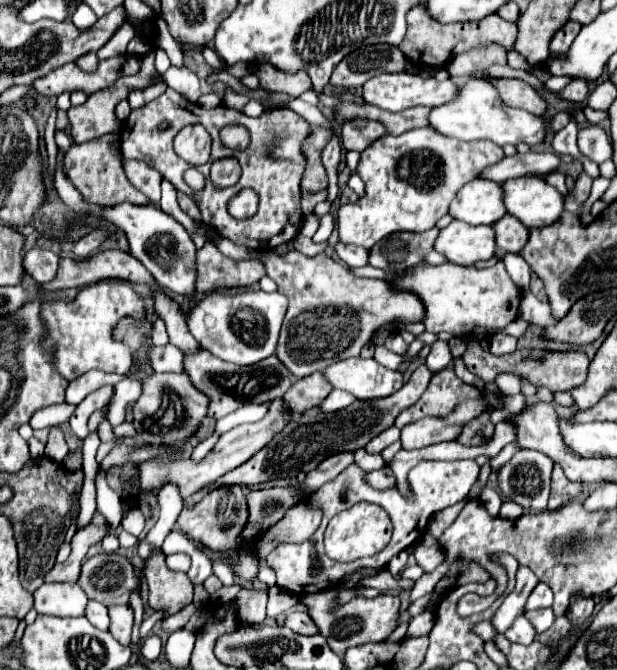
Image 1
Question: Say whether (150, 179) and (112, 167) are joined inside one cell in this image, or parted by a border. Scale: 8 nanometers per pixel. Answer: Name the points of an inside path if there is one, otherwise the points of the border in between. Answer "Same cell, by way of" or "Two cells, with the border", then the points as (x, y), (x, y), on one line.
Two cells, with the border (121, 159), (123, 169), (126, 176), (130, 179), (131, 185), (134, 185), (135, 189), (140, 190), (142, 194), (145, 194), (150, 199), (150, 203)

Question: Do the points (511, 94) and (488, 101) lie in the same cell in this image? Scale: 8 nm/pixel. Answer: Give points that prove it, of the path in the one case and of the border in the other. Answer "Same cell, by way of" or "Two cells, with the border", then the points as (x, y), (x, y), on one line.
Two cells, with the border (490, 79), (495, 89), (498, 89), (499, 97), (506, 106), (521, 108), (536, 116), (542, 116)

